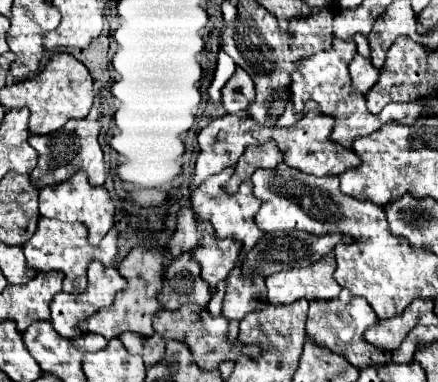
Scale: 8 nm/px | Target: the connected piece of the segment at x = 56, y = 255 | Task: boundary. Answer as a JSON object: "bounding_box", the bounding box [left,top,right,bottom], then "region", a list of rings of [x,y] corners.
{"bounding_box":[24,218,118,294],"region":[[[40,218],[34,236],[24,246],[24,256],[26,256],[26,264],[30,264],[30,268],[34,268],[38,272],[60,270],[64,274],[64,286],[62,286],[64,292],[82,294],[82,290],[86,290],[86,268],[88,268],[88,264],[92,260],[100,260],[100,262],[114,260],[116,242],[118,242],[116,238],[118,238],[118,232],[110,230],[104,236],[104,240],[100,242],[100,246],[90,246],[88,244],[88,230],[82,222],[64,224],[64,222],[58,222],[58,220]]]}

